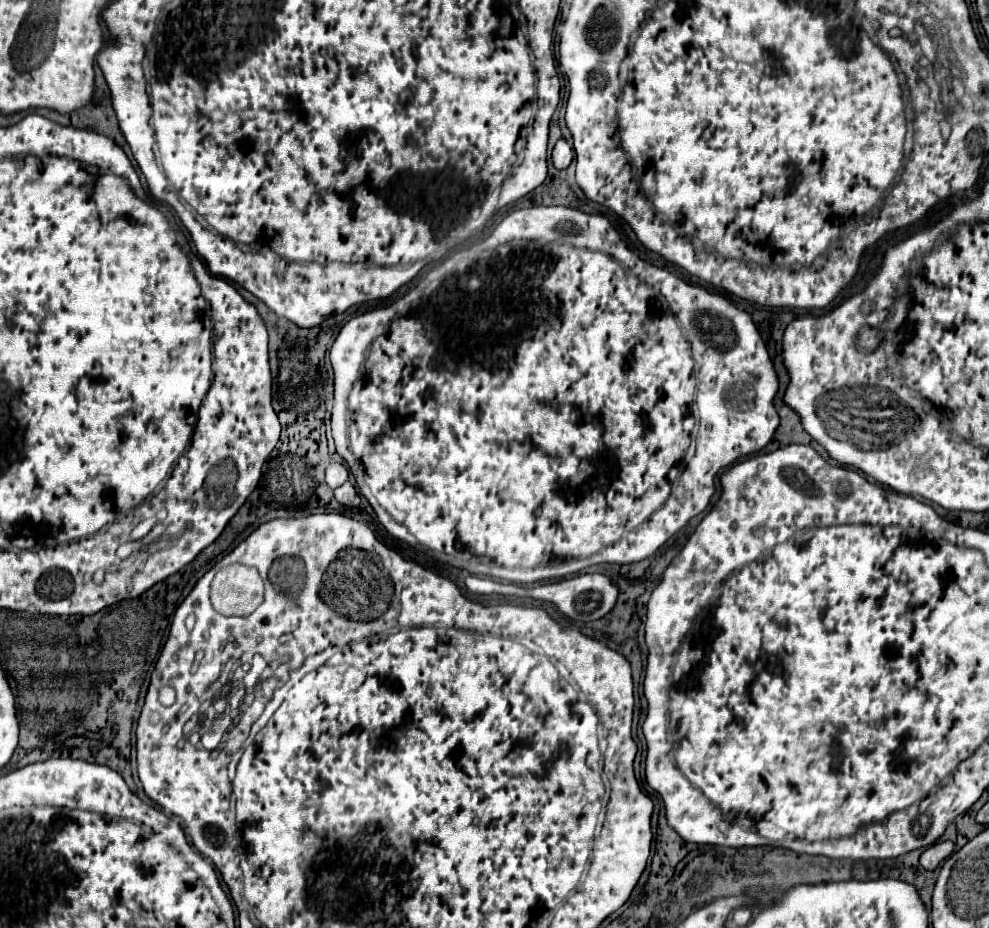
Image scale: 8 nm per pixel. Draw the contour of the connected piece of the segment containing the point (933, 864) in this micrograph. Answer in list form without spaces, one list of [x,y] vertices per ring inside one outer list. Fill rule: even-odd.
[[[939,841],[939,843],[927,847],[927,849],[921,853],[919,863],[921,863],[927,871],[933,871],[933,869],[937,869],[937,867],[953,853],[953,849],[955,849],[955,845],[953,845],[951,841]]]

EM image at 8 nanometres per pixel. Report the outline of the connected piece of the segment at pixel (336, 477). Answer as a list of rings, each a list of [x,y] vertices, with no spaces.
[[[331,463],[327,467],[327,485],[331,489],[337,489],[339,485],[343,485],[347,481],[347,475],[349,475],[349,471],[343,463]]]

